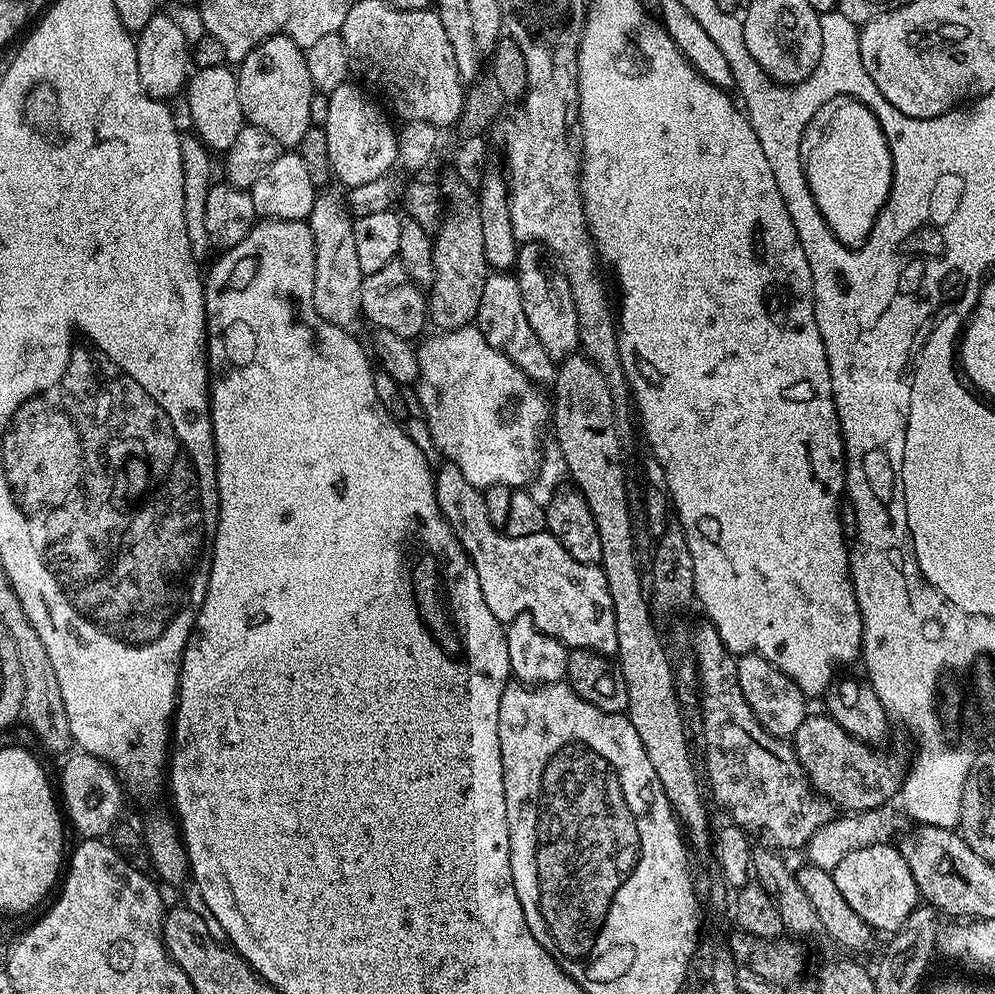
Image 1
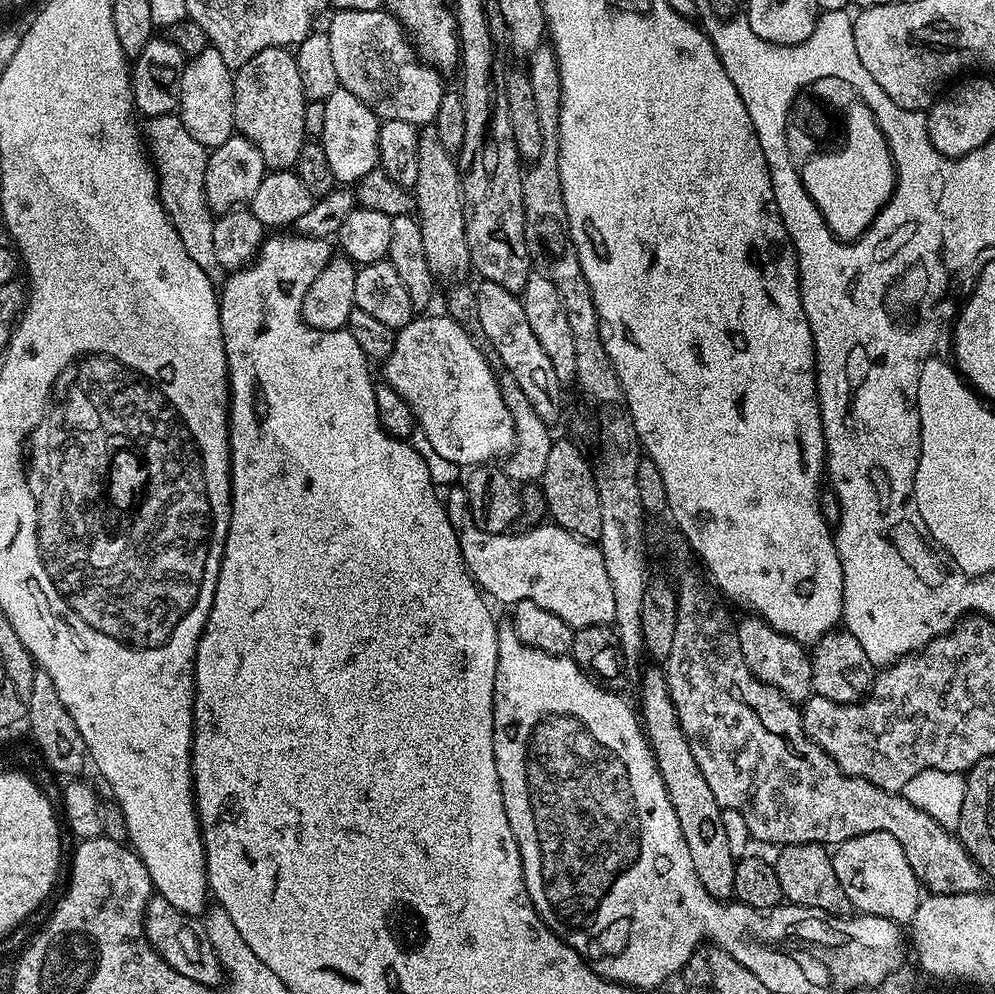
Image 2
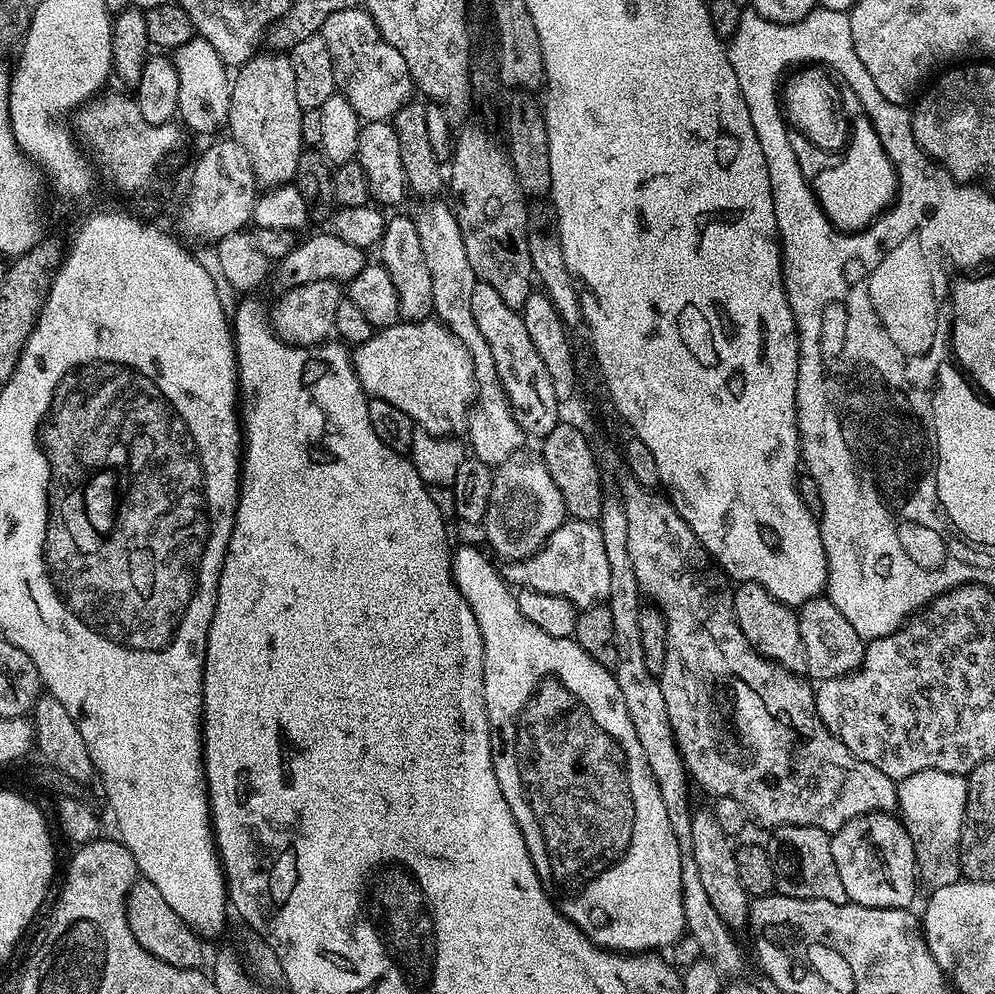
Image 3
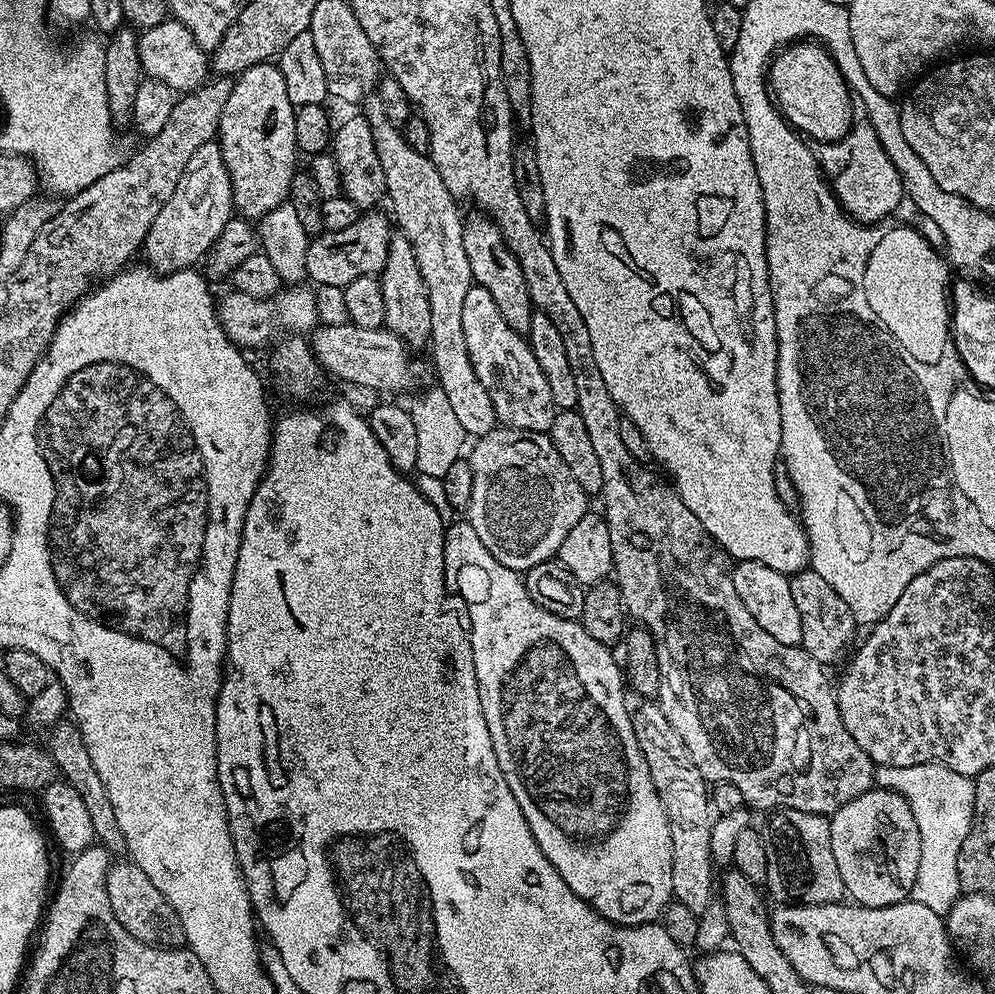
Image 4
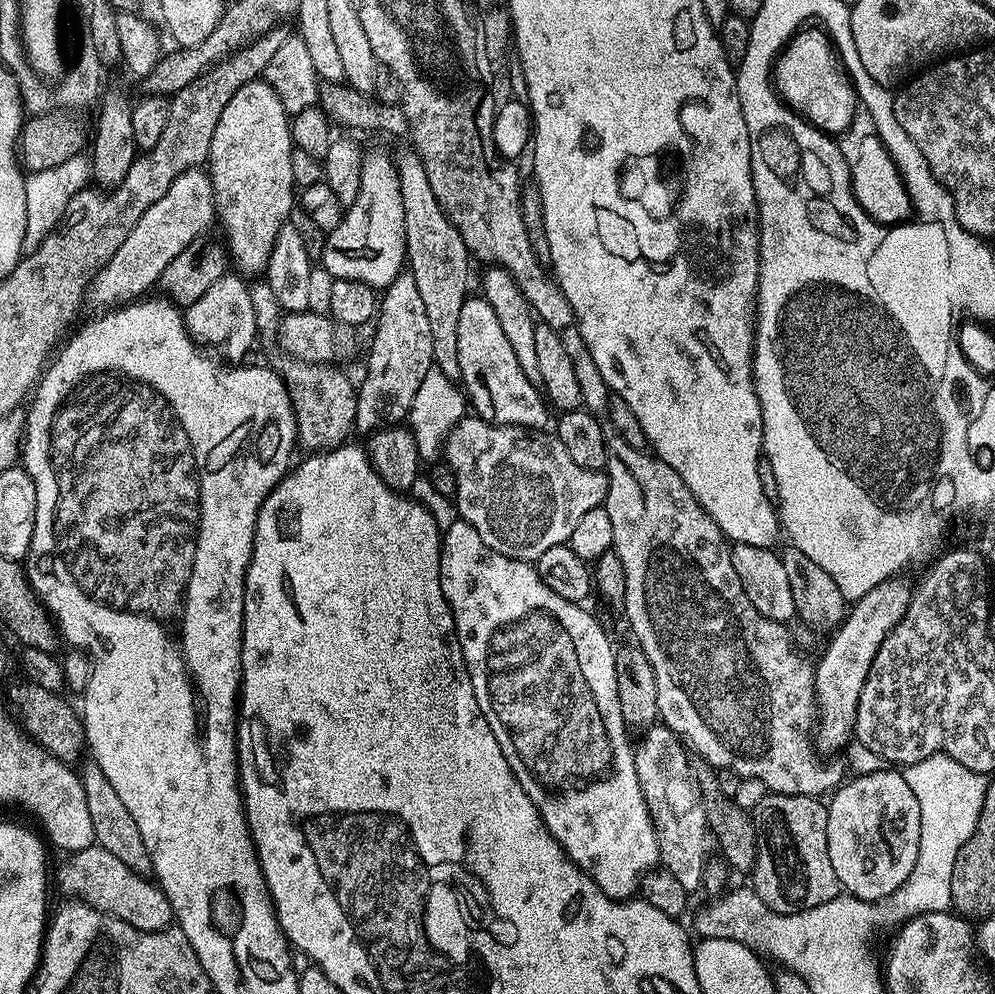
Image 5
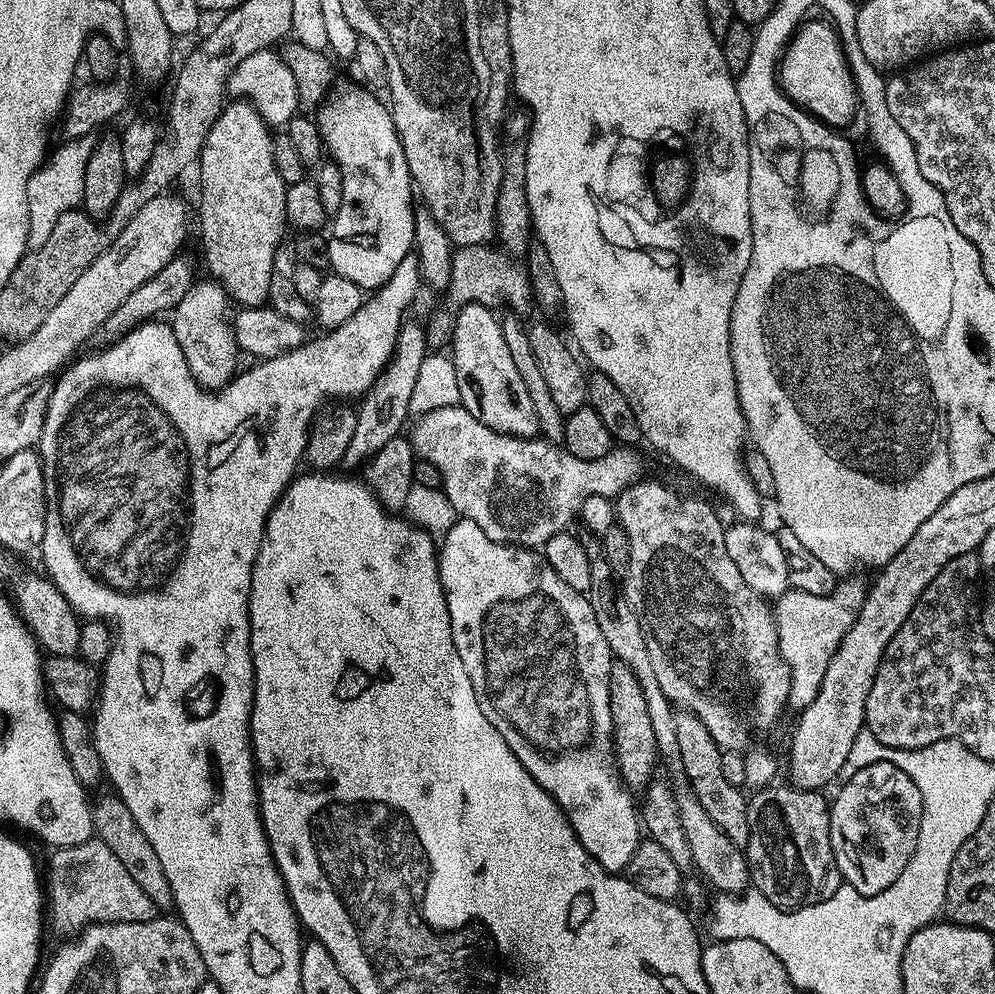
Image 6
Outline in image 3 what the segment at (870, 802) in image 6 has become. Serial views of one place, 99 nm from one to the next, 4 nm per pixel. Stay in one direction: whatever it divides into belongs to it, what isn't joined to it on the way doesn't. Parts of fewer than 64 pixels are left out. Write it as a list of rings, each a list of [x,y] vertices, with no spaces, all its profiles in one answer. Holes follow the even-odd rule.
[[[867,812],[854,818],[832,836],[832,853],[838,878],[842,878],[851,903],[867,908],[913,907],[918,885],[918,844],[903,819],[891,812]]]

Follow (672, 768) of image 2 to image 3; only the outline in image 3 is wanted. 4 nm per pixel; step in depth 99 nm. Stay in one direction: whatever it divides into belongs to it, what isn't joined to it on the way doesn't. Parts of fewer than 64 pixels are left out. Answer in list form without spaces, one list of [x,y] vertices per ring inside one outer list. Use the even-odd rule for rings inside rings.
[[[697,807],[692,813],[690,822],[692,830],[692,851],[690,858],[698,862],[698,874],[702,877],[702,886],[714,910],[718,910],[718,918],[733,930],[742,929],[748,923],[750,897],[746,886],[742,886],[742,878],[738,878],[738,862],[733,837],[718,826],[718,818],[714,818],[711,807]]]

